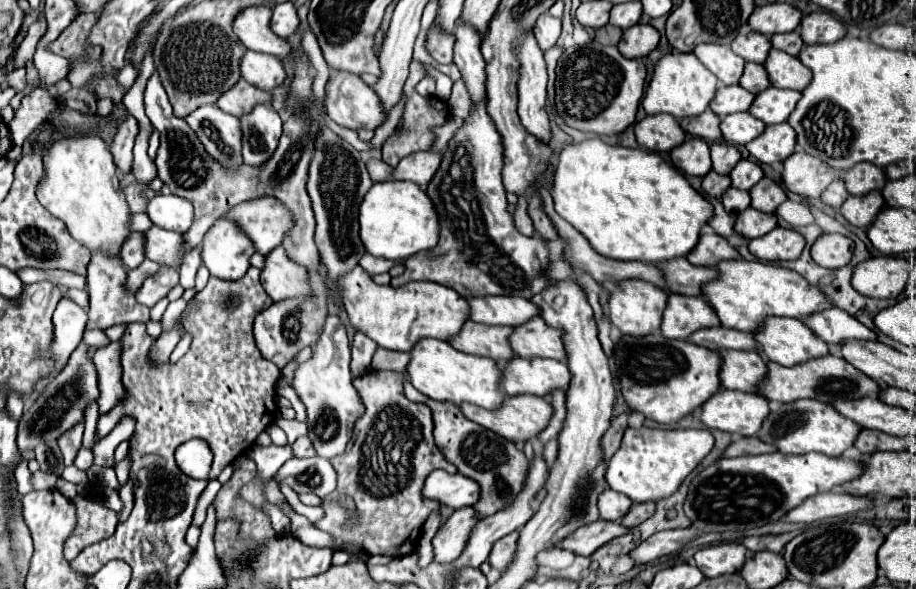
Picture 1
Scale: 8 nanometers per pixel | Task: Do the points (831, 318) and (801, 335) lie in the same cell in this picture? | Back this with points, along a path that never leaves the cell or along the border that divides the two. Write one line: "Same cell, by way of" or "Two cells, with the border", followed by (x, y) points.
Two cells, with the border (804, 320), (804, 323), (806, 323), (806, 325), (818, 337), (820, 337), (822, 341), (825, 341), (831, 348)

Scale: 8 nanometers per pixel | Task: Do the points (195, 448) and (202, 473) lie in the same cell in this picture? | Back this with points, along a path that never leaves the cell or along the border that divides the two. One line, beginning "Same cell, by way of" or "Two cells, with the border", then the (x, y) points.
Same cell, by way of (196, 461)

